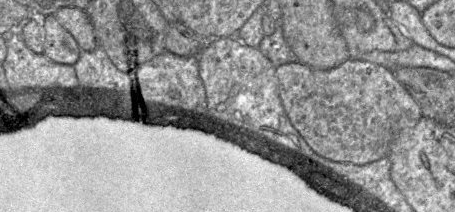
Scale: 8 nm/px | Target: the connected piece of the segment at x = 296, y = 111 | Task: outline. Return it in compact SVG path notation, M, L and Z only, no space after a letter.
M349 58L328 70L295 61L276 67L276 76L293 126L316 153L333 161L366 164L387 157L397 135L423 116L393 71L370 61Z

